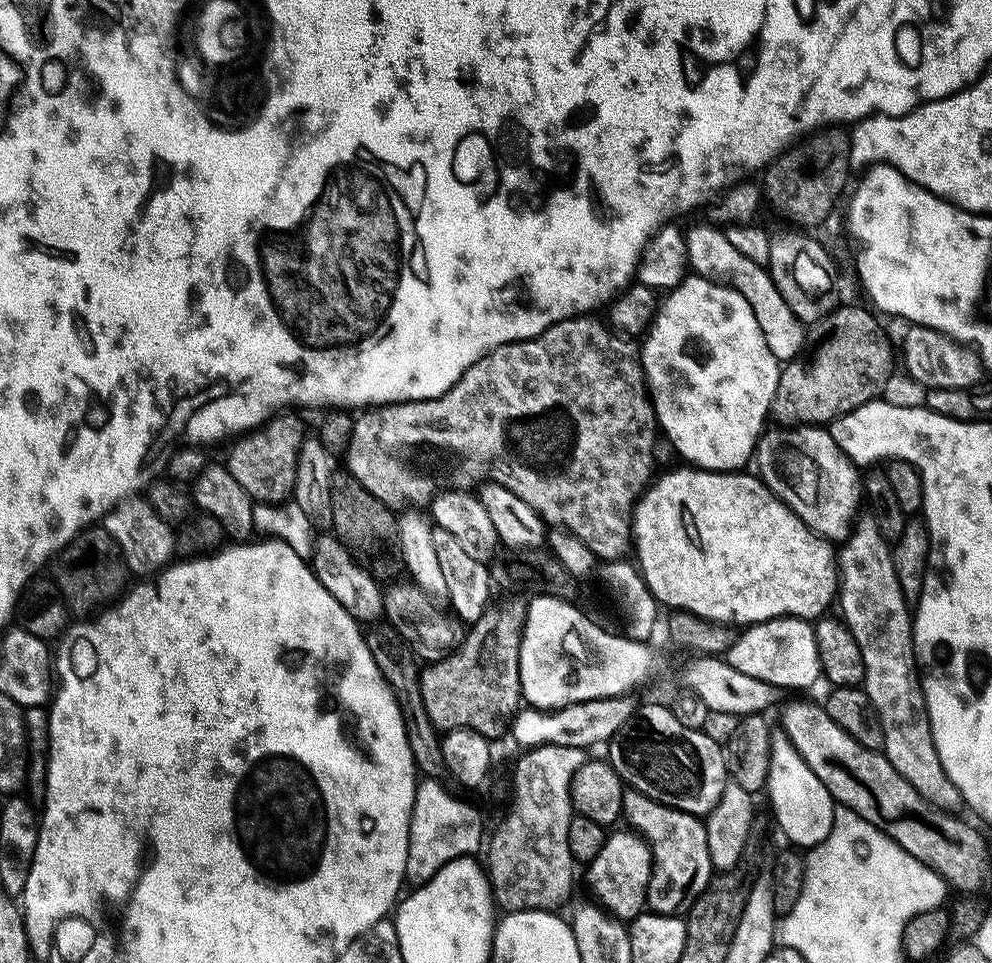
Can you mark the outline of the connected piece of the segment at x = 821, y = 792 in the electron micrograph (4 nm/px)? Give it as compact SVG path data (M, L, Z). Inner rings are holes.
M776 730L770 738L770 762L768 763L768 800L776 815L776 824L784 831L789 845L800 850L815 848L830 834L832 819L836 813L832 795L810 766L799 756L785 732ZM797 844L797 845L796 845Z

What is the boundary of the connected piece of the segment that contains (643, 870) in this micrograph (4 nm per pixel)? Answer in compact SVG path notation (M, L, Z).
M635 831L612 832L604 837L598 858L587 865L588 880L599 903L621 922L631 922L645 911L648 903L648 884L652 880L652 851L647 841Z

